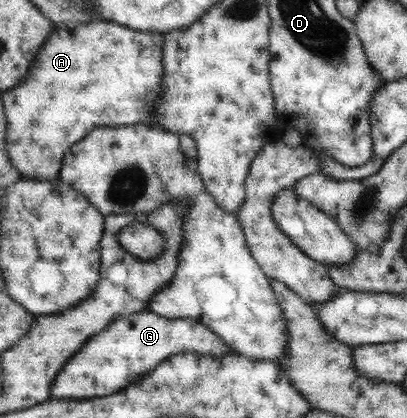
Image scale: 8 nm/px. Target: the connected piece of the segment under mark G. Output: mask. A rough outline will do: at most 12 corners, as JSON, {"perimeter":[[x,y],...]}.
{"perimeter":[[144,310],[94,334],[50,397],[104,397],[161,361],[232,351],[195,319]]}

